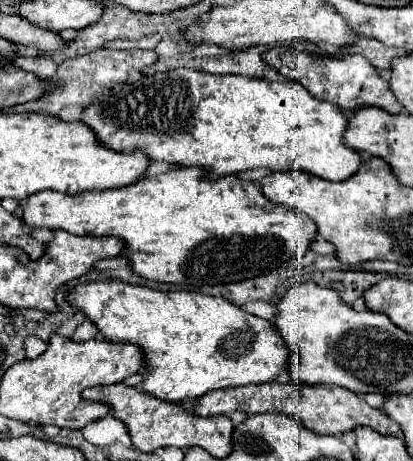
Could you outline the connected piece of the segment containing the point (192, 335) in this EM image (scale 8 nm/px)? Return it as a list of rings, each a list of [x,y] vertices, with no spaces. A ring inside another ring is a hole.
[[[92,281],[74,287],[68,293],[68,301],[84,311],[108,341],[134,343],[144,351],[148,379],[142,383],[142,389],[162,401],[180,403],[186,399],[198,399],[216,389],[268,383],[262,379],[276,379],[290,363],[290,349],[284,339],[280,339],[274,325],[246,313],[228,299],[196,291],[156,291],[122,281]]]

